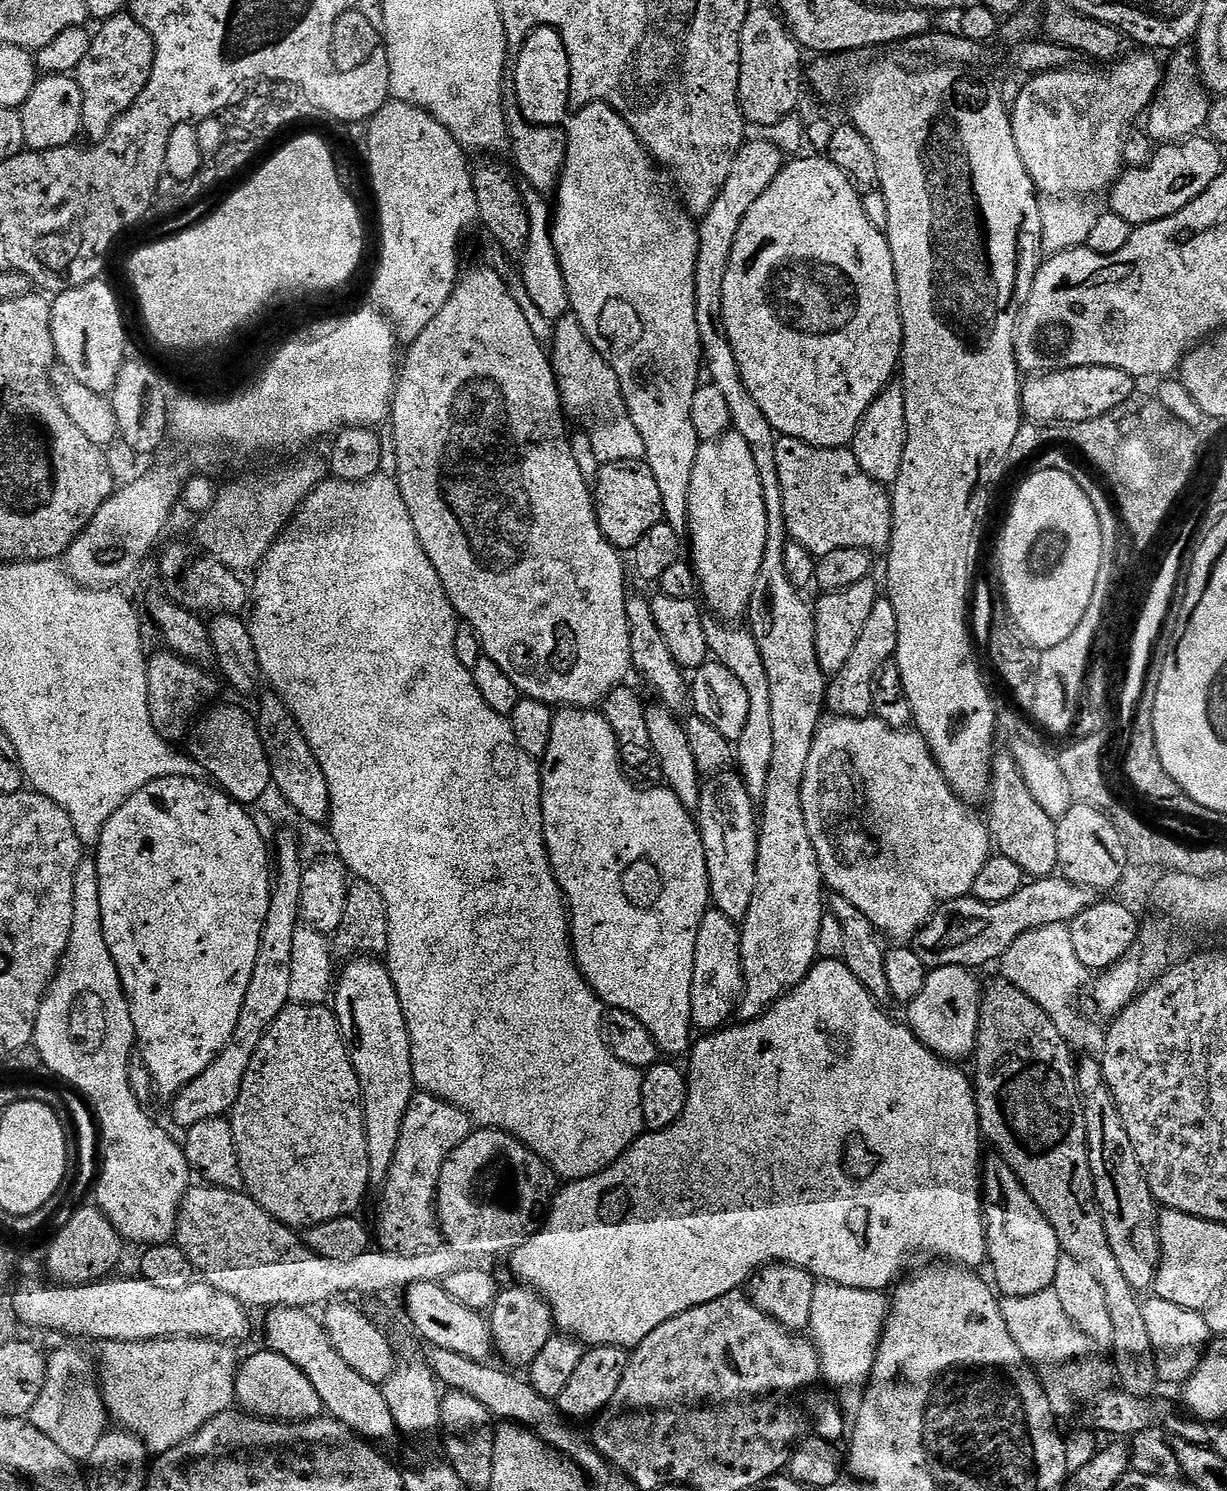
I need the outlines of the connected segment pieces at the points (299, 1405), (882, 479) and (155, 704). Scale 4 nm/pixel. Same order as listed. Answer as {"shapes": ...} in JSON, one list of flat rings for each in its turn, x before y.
{"shapes":[[[271,1350,256,1352,248,1361,241,1363,236,1369,236,1404,249,1416,260,1416,264,1420,314,1420,324,1412,322,1398,318,1398,318,1390,287,1360]],[[893,382,882,390,882,394,878,394,878,398,866,410,856,427,850,447,854,458,858,458,858,466,862,466,870,479,885,486,892,486,902,470,902,454,906,450,907,441,904,386,903,383]],[[169,650,162,652,161,656,156,656,153,660,151,657,147,661,150,718,154,722,154,730,163,740,183,741,193,725,197,723,201,713,213,703,211,700,216,696,217,677,209,669,184,660,175,652]]]}

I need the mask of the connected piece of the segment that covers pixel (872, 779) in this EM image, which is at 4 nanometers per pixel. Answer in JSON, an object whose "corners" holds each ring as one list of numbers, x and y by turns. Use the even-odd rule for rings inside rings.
{"corners":[[836,716,828,718,816,729,816,737,810,746,810,758,806,758,806,774,802,778,802,810,806,814,806,830,810,834,810,842,814,842,814,850,818,854,820,875,832,892,842,894,842,898,850,898,870,922,885,937,897,936,897,941,904,942,916,935,929,920,932,919,938,906,949,904,952,900,960,900,969,895,974,880,986,866,990,855,990,833,983,819,975,816,973,809,961,800,959,794,948,784,942,774,938,762,932,756,930,746,924,737,915,730,892,728,885,720,861,718,858,716]]}

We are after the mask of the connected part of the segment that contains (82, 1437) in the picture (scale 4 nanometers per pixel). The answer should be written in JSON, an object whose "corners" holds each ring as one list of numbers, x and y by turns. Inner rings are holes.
{"corners":[[60,1348,48,1356,48,1373,46,1386,42,1386,42,1394,38,1394,38,1402,34,1402,30,1419,46,1438,51,1438,62,1450,62,1454,70,1454,77,1462,86,1462,90,1454,98,1446,98,1438,102,1438,110,1424,108,1411,104,1408,104,1396,100,1393,100,1377,97,1365,84,1352,76,1348]]}

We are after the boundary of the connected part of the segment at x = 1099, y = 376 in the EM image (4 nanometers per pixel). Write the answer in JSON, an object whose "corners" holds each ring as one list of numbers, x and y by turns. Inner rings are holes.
{"corners":[[1090,366,1071,368,1061,372,1036,374,1023,385,1020,393,1020,406,1029,421,1041,426,1067,426,1090,418,1098,418,1114,406,1122,406,1126,398,1137,391,1137,381,1130,374,1117,368]]}

